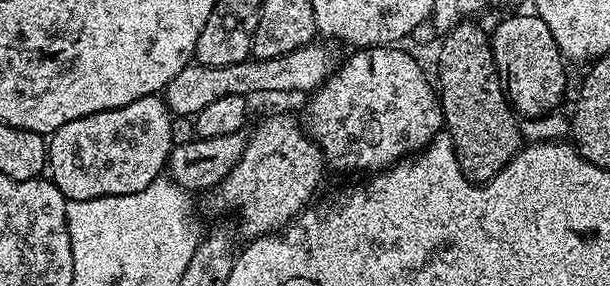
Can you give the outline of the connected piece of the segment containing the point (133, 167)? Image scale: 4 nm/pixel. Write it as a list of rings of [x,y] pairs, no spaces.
[[[158,95],[86,115],[86,120],[101,120],[101,180],[85,182],[85,194],[79,194],[81,201],[143,192],[160,177],[174,147],[171,117],[166,101]]]

